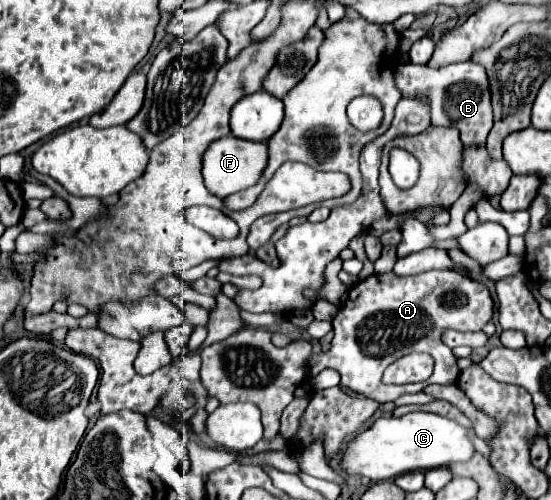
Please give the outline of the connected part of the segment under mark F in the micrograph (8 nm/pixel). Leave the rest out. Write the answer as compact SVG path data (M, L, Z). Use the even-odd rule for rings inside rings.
M226 135L222 139L216 139L210 143L210 147L204 151L202 157L202 175L204 175L204 185L210 193L218 195L220 199L232 195L234 191L242 191L252 187L268 161L268 147L266 143L254 143L254 141L242 141L234 135Z

